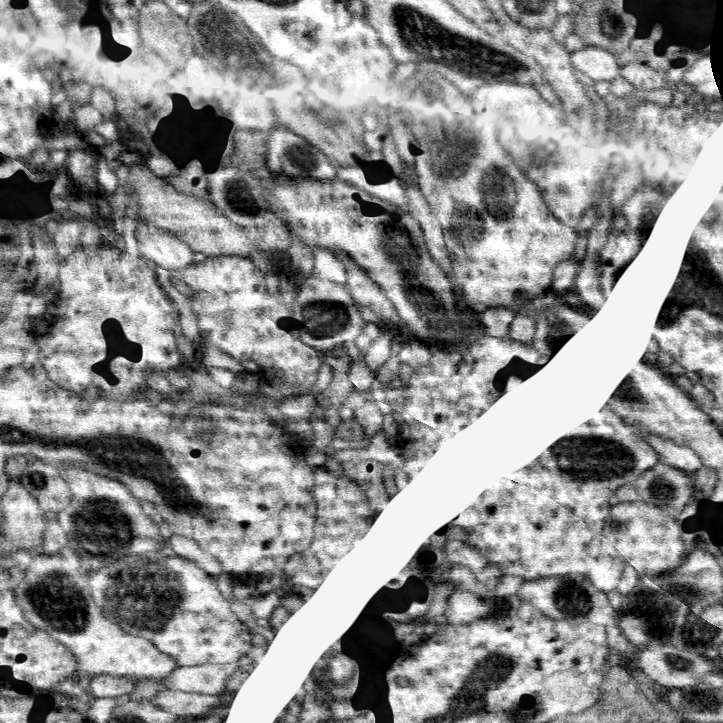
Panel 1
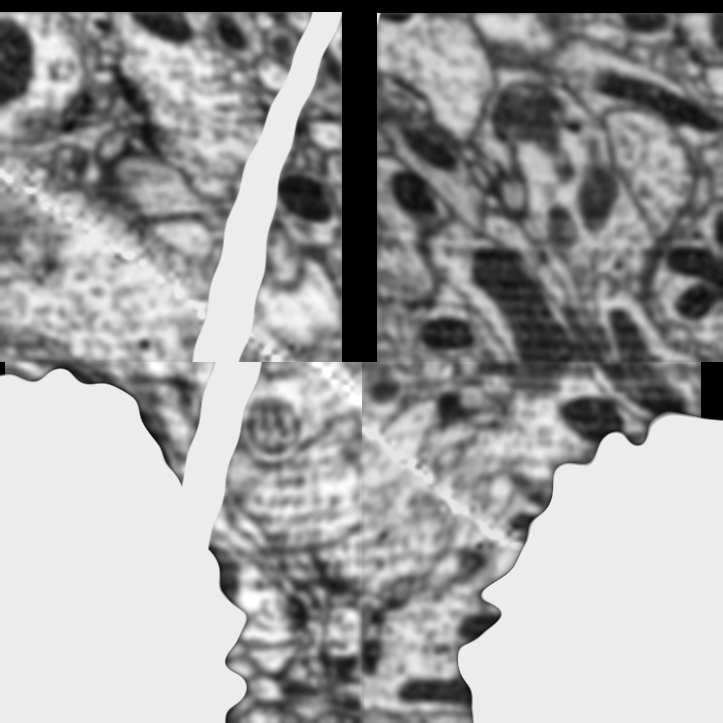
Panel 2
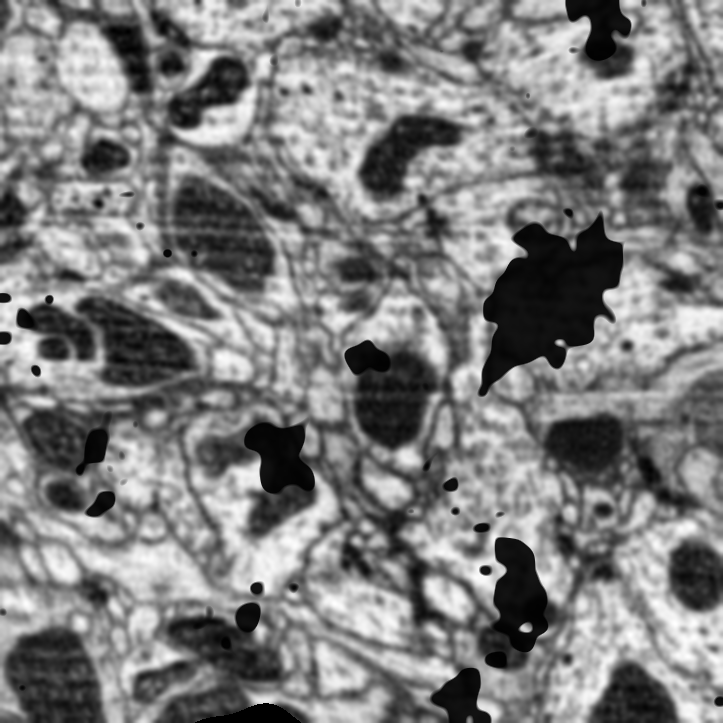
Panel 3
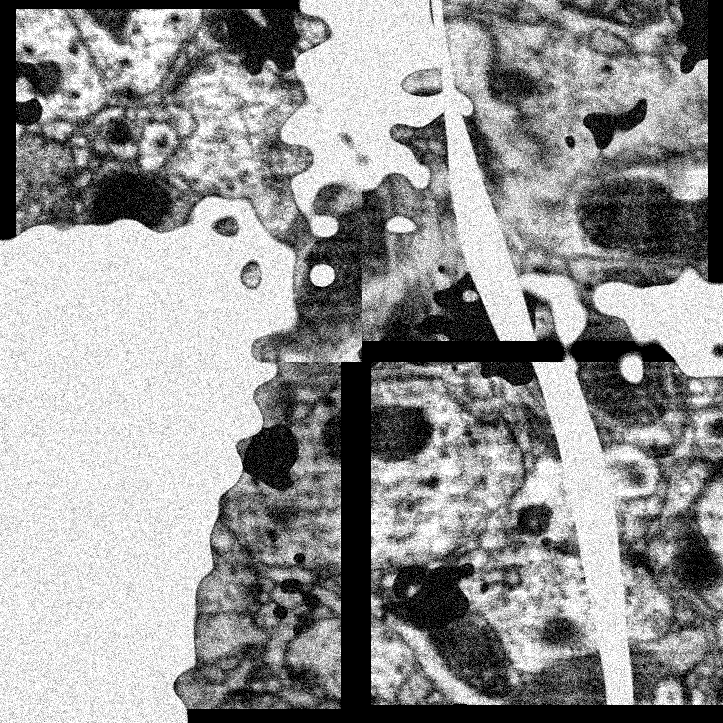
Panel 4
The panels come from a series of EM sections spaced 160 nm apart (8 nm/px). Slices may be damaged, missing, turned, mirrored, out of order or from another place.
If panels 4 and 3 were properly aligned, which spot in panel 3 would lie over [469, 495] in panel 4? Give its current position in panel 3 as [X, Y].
[301, 111]

